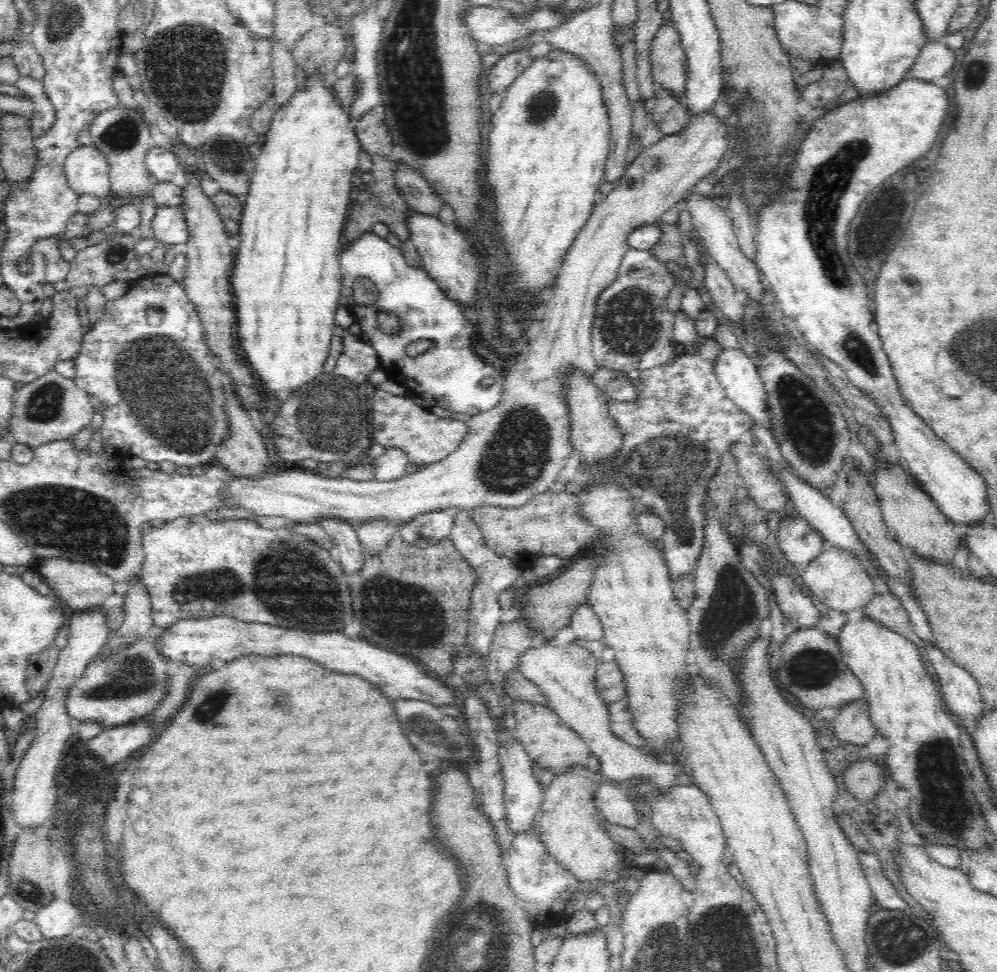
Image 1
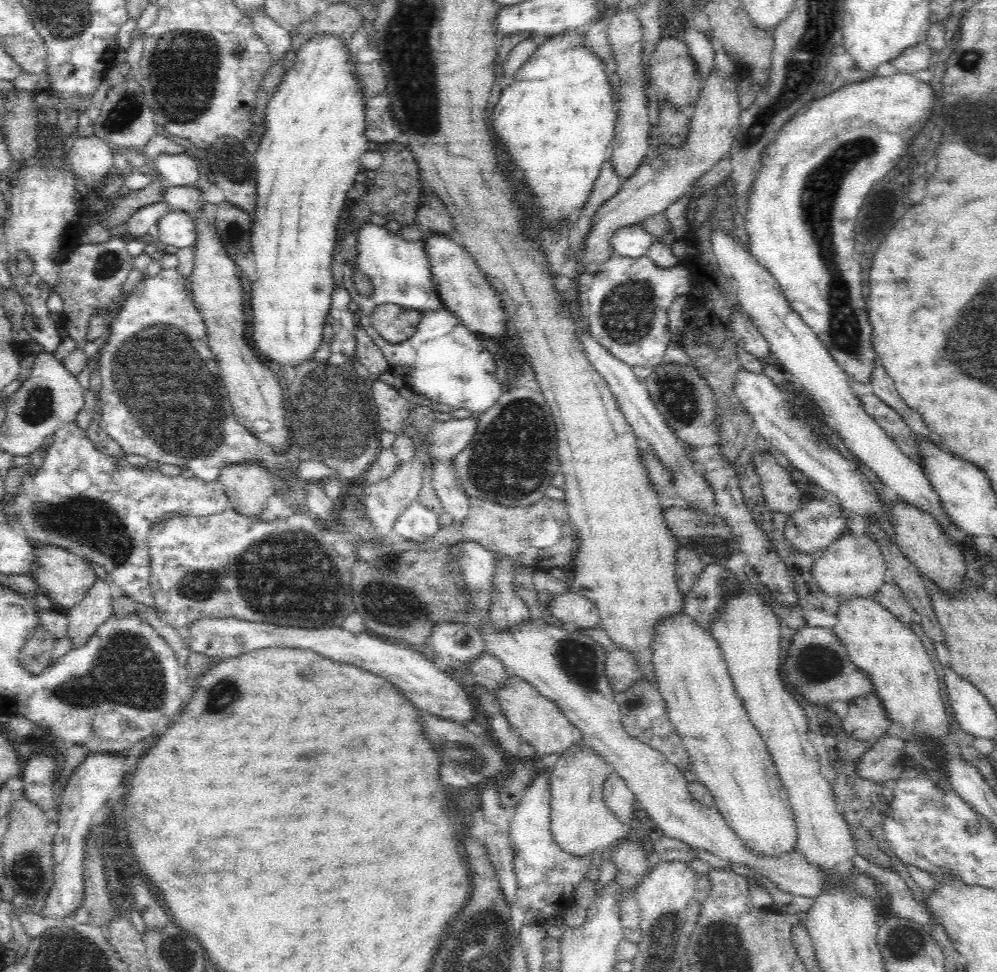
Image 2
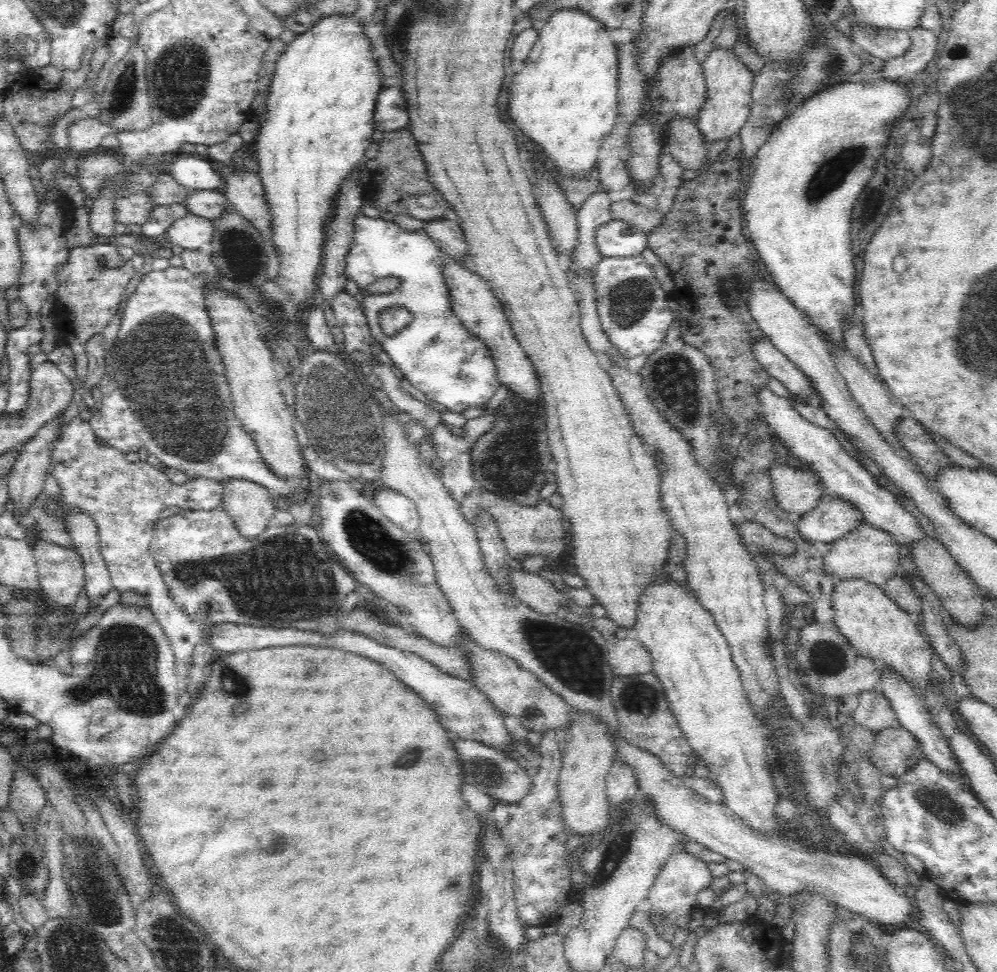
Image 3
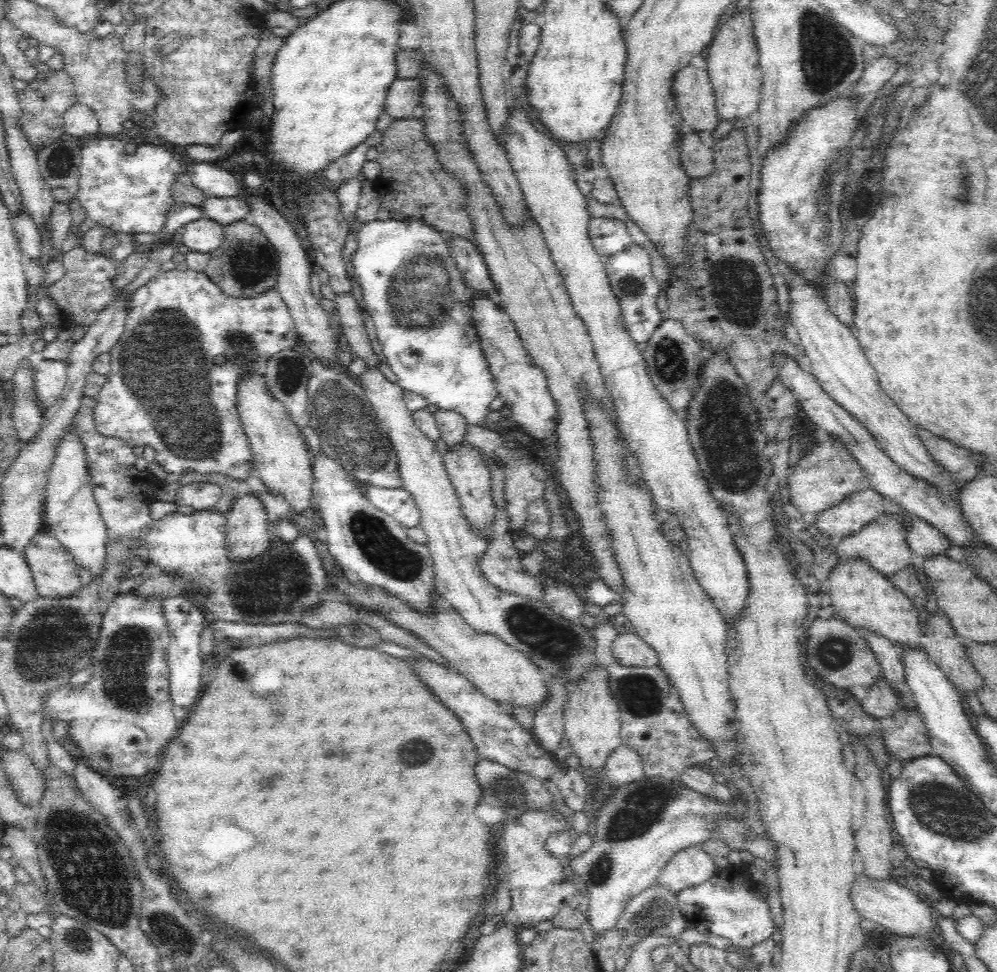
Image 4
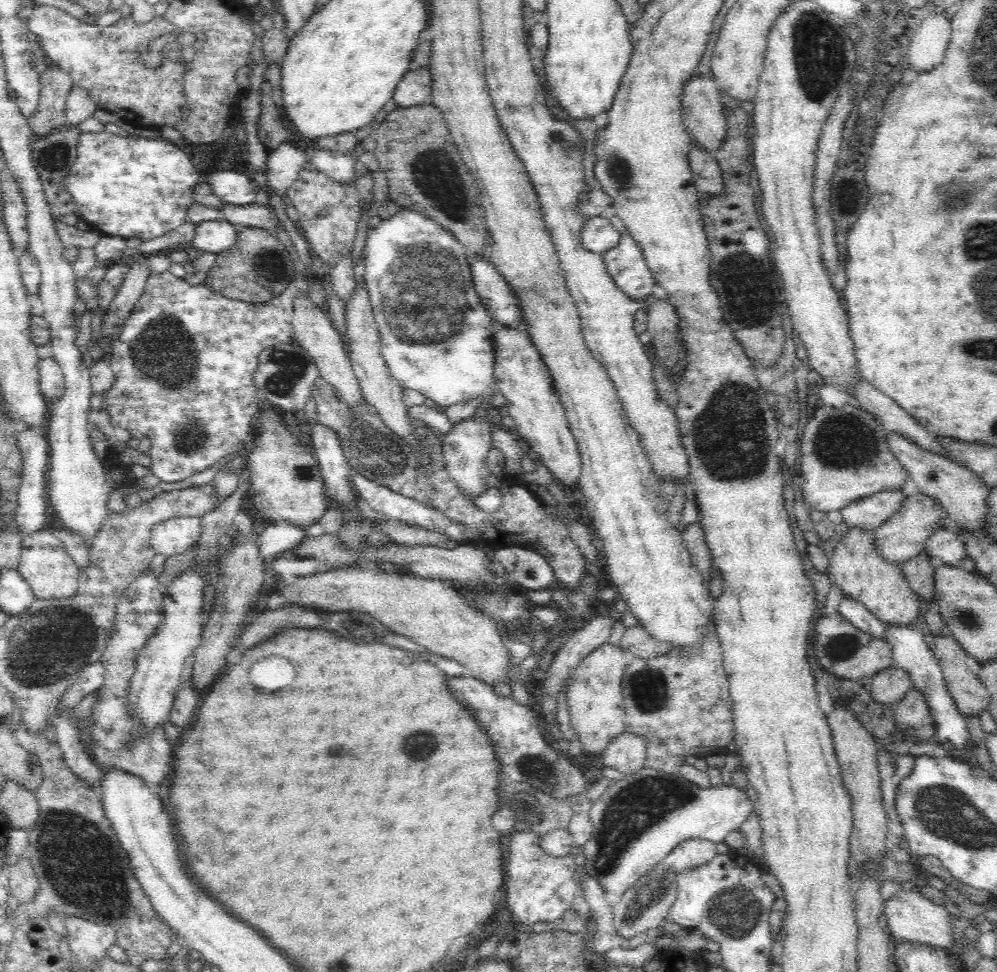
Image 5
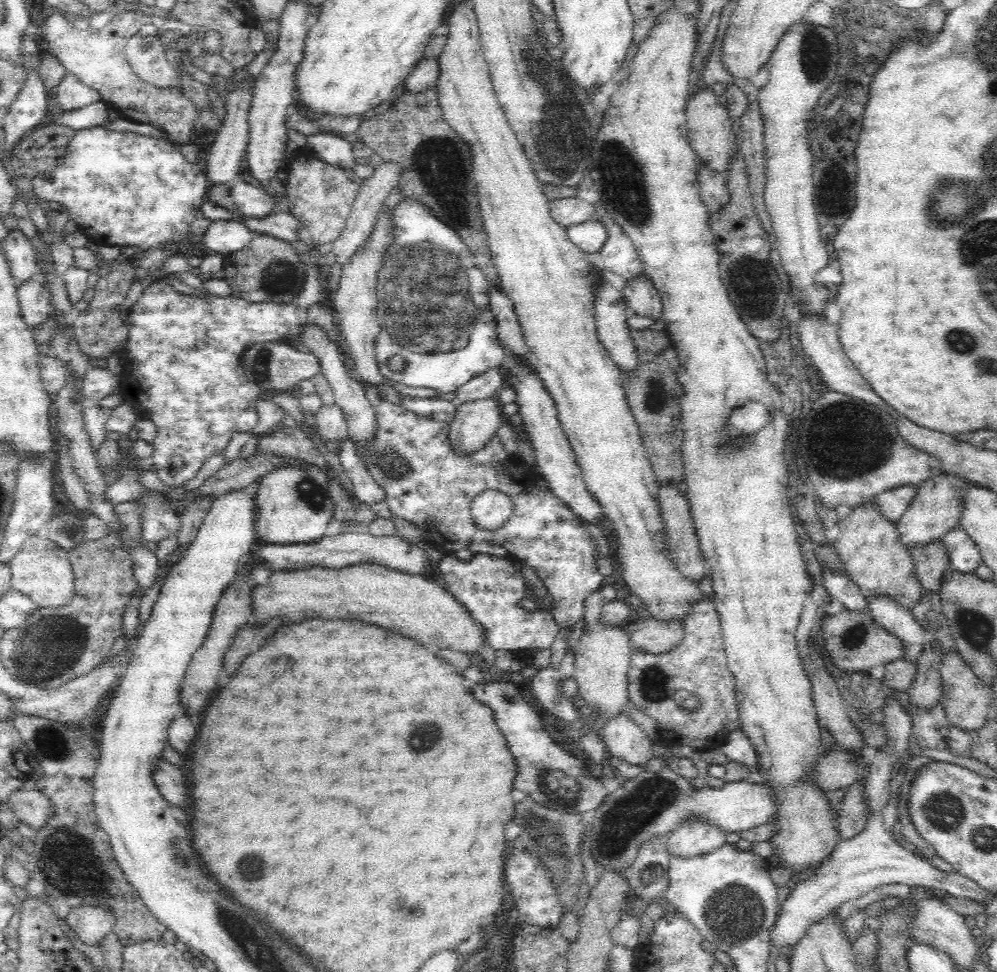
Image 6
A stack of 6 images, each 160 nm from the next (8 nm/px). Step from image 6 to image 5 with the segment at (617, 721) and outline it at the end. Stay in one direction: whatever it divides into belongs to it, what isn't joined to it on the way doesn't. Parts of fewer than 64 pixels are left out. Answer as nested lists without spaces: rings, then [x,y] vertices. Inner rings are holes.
[[[622,732],[605,748],[598,765],[615,768],[624,777],[627,777],[645,767],[646,752],[646,739]]]

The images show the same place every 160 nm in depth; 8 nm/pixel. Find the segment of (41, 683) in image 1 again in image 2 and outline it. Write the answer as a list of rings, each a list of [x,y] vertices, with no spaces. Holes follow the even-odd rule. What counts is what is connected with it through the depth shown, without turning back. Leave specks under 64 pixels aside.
[[[38,627],[19,652],[22,666],[28,673],[39,675],[50,667],[55,640],[44,627]]]

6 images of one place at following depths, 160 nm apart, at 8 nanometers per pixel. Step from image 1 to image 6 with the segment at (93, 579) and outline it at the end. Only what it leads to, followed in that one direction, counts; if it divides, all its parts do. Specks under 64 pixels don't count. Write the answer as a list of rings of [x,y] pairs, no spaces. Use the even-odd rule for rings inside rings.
[[[33,535],[26,539],[22,548],[9,560],[11,587],[28,595],[36,607],[57,608],[68,604],[74,594],[75,576],[69,551],[56,542]]]

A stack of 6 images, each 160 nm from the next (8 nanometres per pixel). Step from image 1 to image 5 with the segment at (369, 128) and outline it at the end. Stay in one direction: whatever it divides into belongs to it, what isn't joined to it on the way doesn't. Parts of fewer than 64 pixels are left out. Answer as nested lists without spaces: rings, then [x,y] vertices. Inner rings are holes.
[[[428,67],[408,70],[404,78],[396,84],[392,99],[398,109],[422,105],[431,96],[432,75]]]

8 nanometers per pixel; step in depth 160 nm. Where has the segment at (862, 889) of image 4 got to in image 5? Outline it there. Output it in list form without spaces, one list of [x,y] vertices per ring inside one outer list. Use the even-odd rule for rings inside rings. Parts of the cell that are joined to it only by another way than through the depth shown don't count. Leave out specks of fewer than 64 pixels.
[[[915,887],[902,888],[887,899],[883,899],[880,916],[887,921],[889,932],[896,940],[942,949],[955,945],[952,938],[952,926],[950,926],[950,913],[944,906],[934,904],[933,901],[923,897]]]

